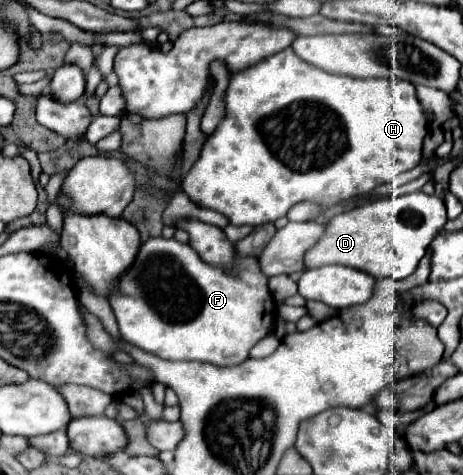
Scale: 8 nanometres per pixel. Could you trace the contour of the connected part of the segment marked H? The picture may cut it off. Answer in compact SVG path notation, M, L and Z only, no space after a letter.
M285 48L285 50L269 56L261 64L255 64L255 66L243 70L243 72L233 74L231 82L229 82L229 88L227 88L227 94L225 94L225 102L227 102L227 114L225 114L223 122L207 138L199 160L193 164L193 168L189 170L189 174L185 176L181 186L183 186L183 192L195 204L199 204L203 208L217 210L217 212L225 214L231 224L239 224L239 226L241 224L257 226L257 224L265 224L265 222L275 222L277 218L285 216L287 210L293 204L303 202L303 200L319 202L319 204L325 204L325 206L335 206L339 200L373 192L377 186L391 182L401 172L411 170L419 164L423 138L427 134L425 132L425 122L429 124L429 120L425 118L425 108L423 108L423 104L417 96L415 84L411 84L407 80L391 80L391 78L351 78L351 76L329 74L329 72L301 60L291 48Z

